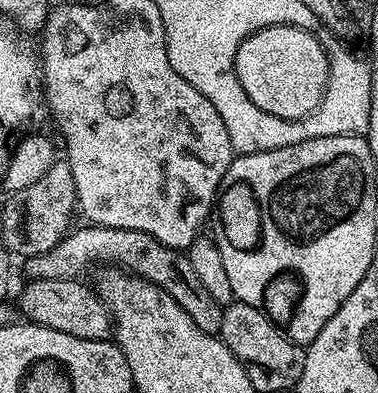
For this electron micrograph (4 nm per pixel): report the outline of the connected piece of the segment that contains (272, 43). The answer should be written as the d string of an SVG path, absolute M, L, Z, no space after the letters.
M267 26L264 30L250 34L237 48L235 75L241 88L245 88L245 96L249 96L249 100L257 104L261 112L269 112L269 116L292 122L309 116L323 103L327 82L331 79L331 62L327 59L327 51L323 49L322 41L315 37L312 31L296 26Z

